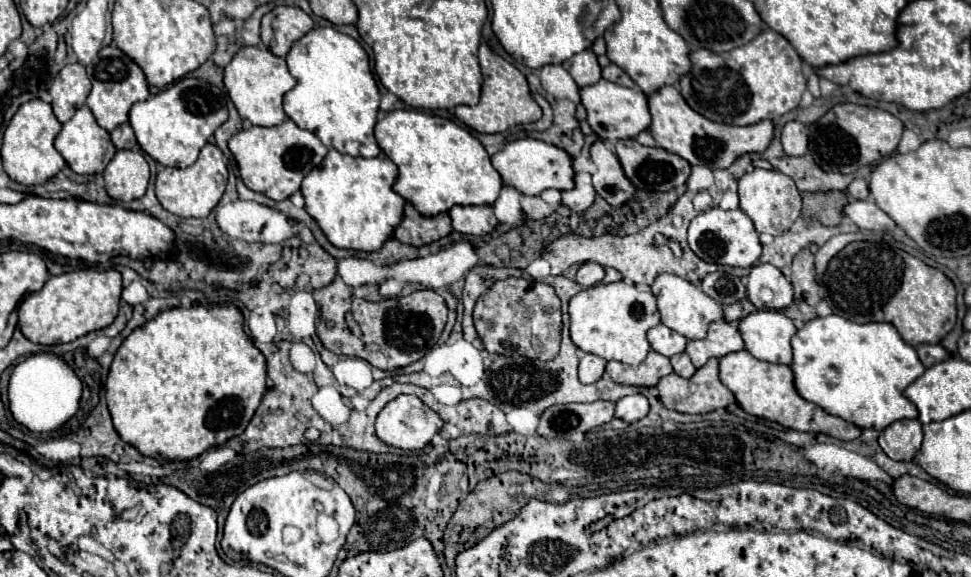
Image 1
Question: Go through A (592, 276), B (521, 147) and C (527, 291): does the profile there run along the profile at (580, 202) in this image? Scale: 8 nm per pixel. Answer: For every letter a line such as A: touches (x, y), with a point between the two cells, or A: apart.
A: apart
B: touches (573, 187)
C: apart

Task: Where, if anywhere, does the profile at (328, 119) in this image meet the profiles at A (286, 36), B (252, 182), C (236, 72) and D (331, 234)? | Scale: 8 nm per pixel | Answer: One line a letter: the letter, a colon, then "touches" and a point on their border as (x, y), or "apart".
A: touches (298, 39)
B: touches (309, 131)
C: touches (289, 89)
D: touches (353, 155)

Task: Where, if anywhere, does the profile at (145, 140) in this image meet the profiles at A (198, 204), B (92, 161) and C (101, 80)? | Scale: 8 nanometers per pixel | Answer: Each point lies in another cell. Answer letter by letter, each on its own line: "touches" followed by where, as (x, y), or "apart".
A: touches (196, 158)
B: apart
C: touches (134, 104)

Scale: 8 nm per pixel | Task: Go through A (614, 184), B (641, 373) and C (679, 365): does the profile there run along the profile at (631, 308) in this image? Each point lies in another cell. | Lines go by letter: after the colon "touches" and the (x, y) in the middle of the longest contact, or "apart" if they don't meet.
A: apart
B: touches (629, 363)
C: apart

